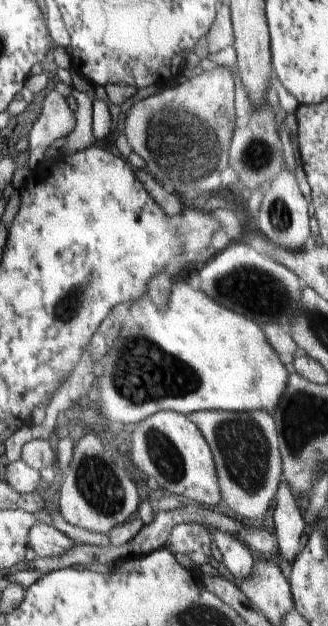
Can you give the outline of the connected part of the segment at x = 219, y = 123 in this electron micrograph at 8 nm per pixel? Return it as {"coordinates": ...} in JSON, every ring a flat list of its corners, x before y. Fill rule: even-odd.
{"coordinates":[[218,66,213,71,203,71,191,80,165,88,156,95,135,100,128,109,123,131,127,142,133,152,145,160,147,172,164,188,190,201,195,195,215,192,221,186,220,176,229,166,228,150,236,125,234,90,234,80,229,68]]}

